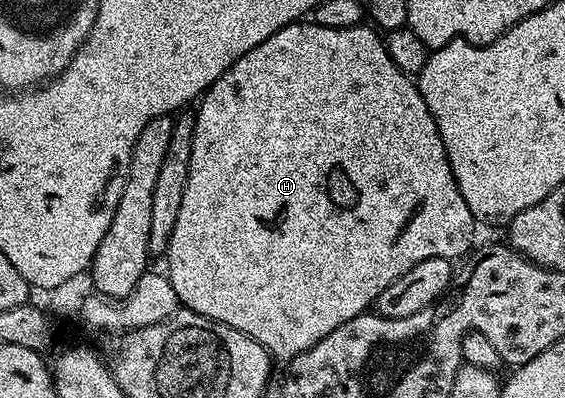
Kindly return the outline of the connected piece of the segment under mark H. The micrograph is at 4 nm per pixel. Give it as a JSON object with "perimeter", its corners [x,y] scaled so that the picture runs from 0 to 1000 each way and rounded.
{"perimeter":[[[529,50],[510,60],[503,70],[496,70],[496,80],[474,90],[474,101],[467,101],[467,111],[453,111],[453,121],[446,121],[446,131],[425,141],[425,151],[418,151],[418,161],[411,161],[411,171],[398,176],[372,214],[370,226],[358,239],[354,264],[358,269],[343,286],[340,402],[333,422],[333,462],[322,485],[319,533],[312,533],[312,573],[304,573],[301,608],[290,631],[296,668],[292,676],[297,681],[304,724],[312,724],[317,761],[327,776],[347,784],[354,794],[368,794],[389,814],[404,814],[404,824],[418,824],[425,834],[432,834],[441,849],[460,862],[487,902],[512,905],[520,899],[531,884],[538,884],[566,854],[573,854],[573,844],[581,844],[581,834],[595,834],[595,824],[602,824],[602,814],[616,814],[616,804],[650,786],[667,761],[673,734],[680,734],[680,724],[687,724],[687,714],[694,714],[694,704],[715,693],[715,683],[722,683],[722,673],[736,673],[736,663],[743,663],[743,653],[758,653],[759,648],[809,653],[816,638],[834,633],[837,621],[835,573],[841,545],[828,523],[828,513],[821,513],[821,492],[814,492],[814,472],[800,442],[800,422],[793,412],[793,392],[786,382],[786,362],[768,309],[768,294],[758,281],[758,261],[750,261],[747,234],[742,231],[735,198],[724,186],[708,181],[708,171],[701,171],[701,161],[694,161],[694,141],[687,141],[678,88],[667,73],[648,60],[618,65],[616,70],[588,70],[586,65],[566,65],[554,50]]]}

